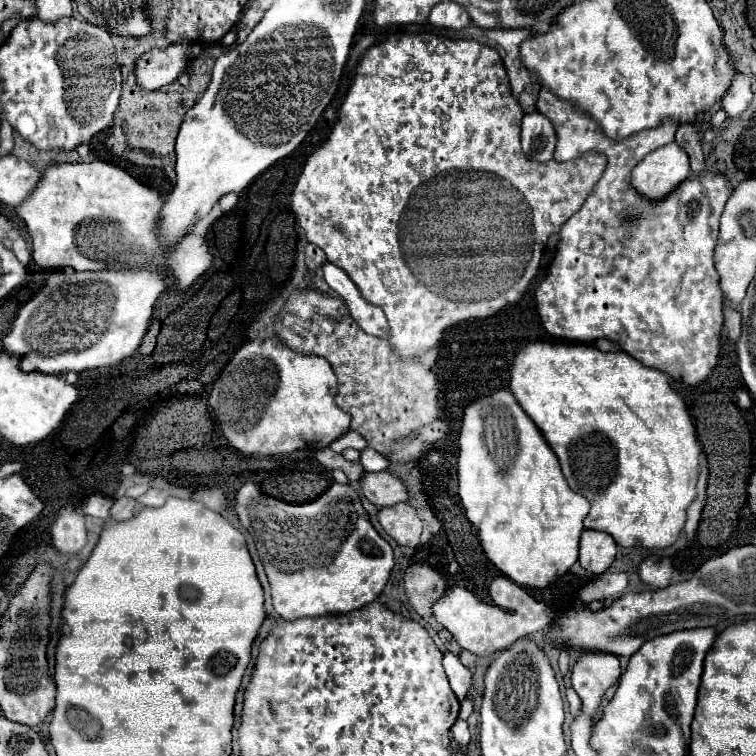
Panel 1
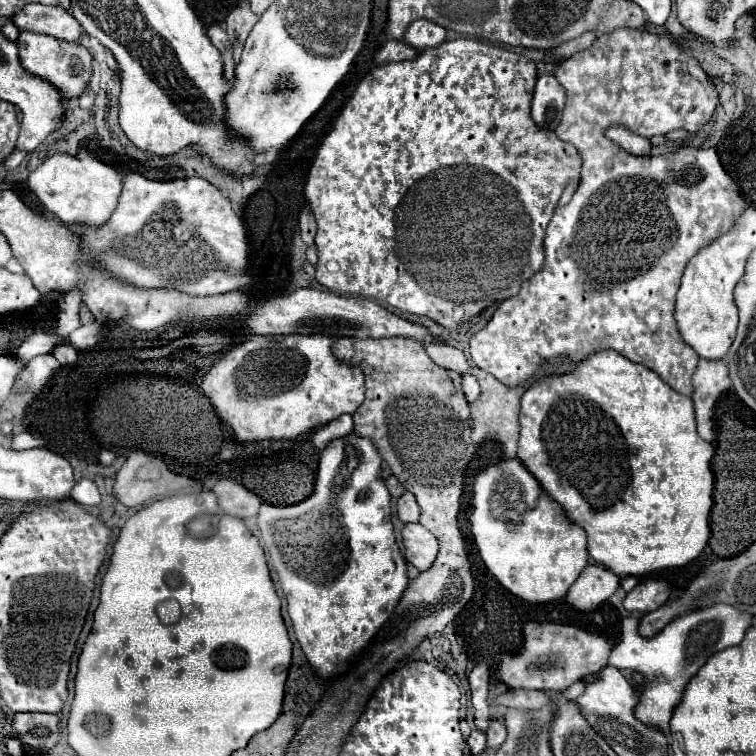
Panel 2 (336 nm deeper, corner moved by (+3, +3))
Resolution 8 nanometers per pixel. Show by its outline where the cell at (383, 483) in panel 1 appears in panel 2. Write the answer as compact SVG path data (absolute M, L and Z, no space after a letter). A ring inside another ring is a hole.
M406 491L402 497L398 497L396 509L398 509L398 517L400 517L402 523L418 523L420 509L418 509L418 505L416 505L412 493Z

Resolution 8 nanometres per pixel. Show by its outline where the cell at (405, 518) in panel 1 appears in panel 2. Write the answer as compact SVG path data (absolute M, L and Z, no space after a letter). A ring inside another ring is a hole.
M406 523L402 529L402 541L406 559L418 571L426 571L434 563L434 557L438 553L438 541L420 523Z

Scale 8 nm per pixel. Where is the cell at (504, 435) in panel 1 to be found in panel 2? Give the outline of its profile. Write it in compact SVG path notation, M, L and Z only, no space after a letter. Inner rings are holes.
M518 457L504 459L498 463L488 465L482 469L474 479L472 489L472 515L470 515L470 529L478 547L478 553L488 567L488 571L516 597L528 603L546 603L554 599L562 599L570 585L578 579L580 571L588 565L588 551L586 551L586 533L580 525L572 523L568 515L562 511L546 491L538 479L526 471Z

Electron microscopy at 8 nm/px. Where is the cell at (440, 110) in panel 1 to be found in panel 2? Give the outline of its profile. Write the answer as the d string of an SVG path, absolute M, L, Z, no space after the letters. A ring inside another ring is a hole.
M478 39L444 41L434 49L424 49L412 61L372 67L356 85L348 103L342 108L338 121L334 123L334 129L322 141L308 171L304 199L318 223L316 281L328 291L340 295L368 297L380 303L388 303L402 313L424 315L448 331L458 331L462 325L470 323L486 309L518 295L522 283L542 269L546 259L546 227L554 215L562 191L570 181L580 179L582 169L582 157L574 145L558 139L556 133L552 133L550 139L548 131L534 125L530 117L530 101L536 77L536 63L528 57Z

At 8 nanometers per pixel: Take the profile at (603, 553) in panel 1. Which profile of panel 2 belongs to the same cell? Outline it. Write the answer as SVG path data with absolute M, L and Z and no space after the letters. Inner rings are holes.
M596 561L588 563L568 591L566 601L578 611L594 611L620 585L620 577L604 569Z

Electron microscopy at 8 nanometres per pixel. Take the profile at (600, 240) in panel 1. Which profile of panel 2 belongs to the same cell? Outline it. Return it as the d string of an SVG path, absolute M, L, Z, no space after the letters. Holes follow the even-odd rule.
M616 29L600 35L590 49L578 51L558 63L554 77L566 89L564 117L556 135L578 147L582 155L582 179L572 201L554 211L546 231L546 261L542 271L532 275L516 297L502 301L486 327L472 335L470 355L482 371L514 387L530 379L536 367L548 363L552 357L568 357L554 365L556 373L564 373L568 365L590 353L614 349L630 361L656 371L678 393L692 395L692 373L698 355L678 331L674 319L676 291L690 257L734 223L746 207L746 199L736 179L724 171L716 149L686 149L660 157L634 157L604 133L616 125L648 139L674 129L698 131L712 119L718 105L718 91L690 53L666 35L640 29Z

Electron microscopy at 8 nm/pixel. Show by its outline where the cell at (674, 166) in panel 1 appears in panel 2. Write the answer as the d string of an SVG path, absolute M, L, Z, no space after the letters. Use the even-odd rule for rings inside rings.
M614 127L614 129L608 129L606 135L608 135L614 143L618 143L622 149L626 149L628 153L632 153L632 155L642 155L642 157L646 157L646 155L650 155L650 151L652 151L652 143L650 143L646 137L634 135L634 133L630 133L628 129Z

